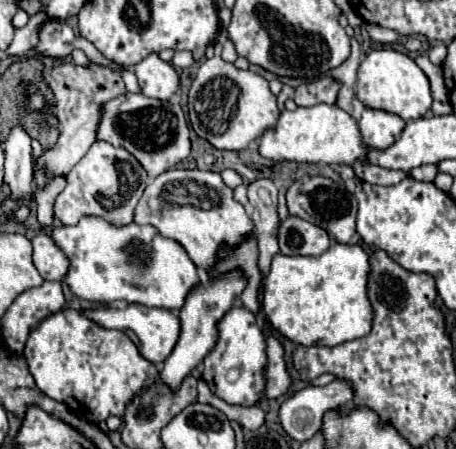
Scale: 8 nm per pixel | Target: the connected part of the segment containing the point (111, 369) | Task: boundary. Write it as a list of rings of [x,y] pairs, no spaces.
[[[73,308],[45,318],[29,334],[23,354],[29,358],[29,372],[43,394],[67,404],[81,420],[95,424],[109,416],[123,418],[123,406],[131,402],[131,394],[139,394],[151,378],[159,378],[157,366],[147,362],[121,330],[107,330]]]

